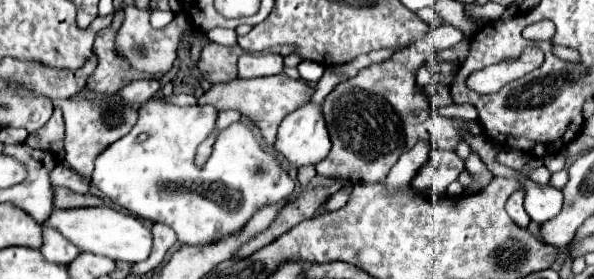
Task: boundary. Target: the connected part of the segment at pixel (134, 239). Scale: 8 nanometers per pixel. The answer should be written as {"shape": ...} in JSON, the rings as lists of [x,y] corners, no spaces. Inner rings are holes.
{"shape":[[[95,207],[95,209],[55,209],[51,221],[43,223],[59,229],[69,241],[79,245],[79,249],[105,255],[115,261],[139,263],[145,261],[153,251],[153,233],[151,229],[135,215],[115,211],[111,207]]]}

